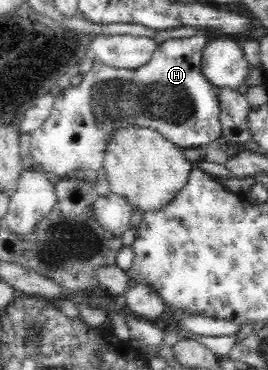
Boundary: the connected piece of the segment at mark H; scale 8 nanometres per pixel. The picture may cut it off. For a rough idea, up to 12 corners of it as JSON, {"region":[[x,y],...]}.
{"region":[[207,35],[135,69],[95,60],[32,133],[53,179],[104,168],[120,129],[181,151],[221,135]]}

